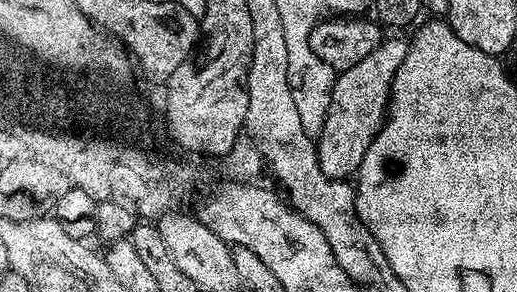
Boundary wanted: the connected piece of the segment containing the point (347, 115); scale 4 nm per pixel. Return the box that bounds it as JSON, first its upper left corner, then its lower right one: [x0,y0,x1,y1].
[317,39,407,180]

